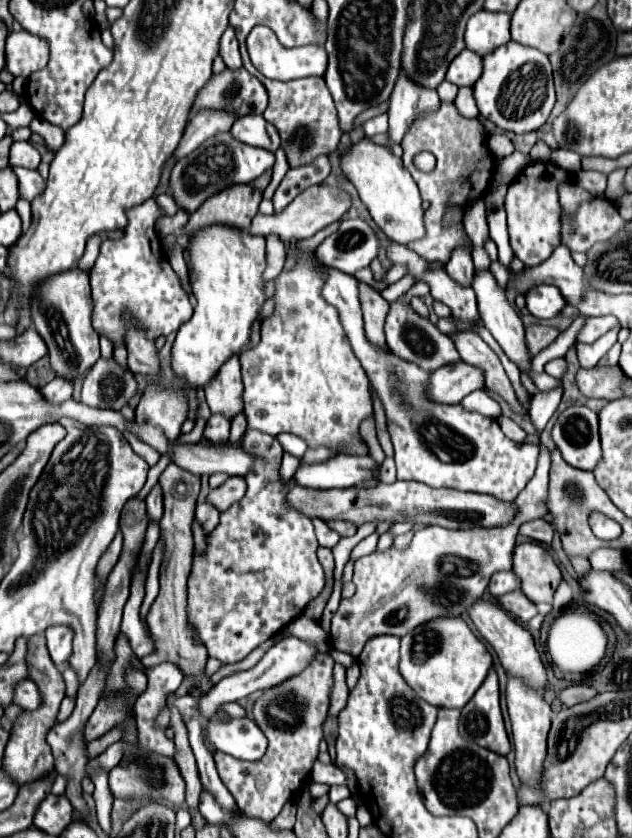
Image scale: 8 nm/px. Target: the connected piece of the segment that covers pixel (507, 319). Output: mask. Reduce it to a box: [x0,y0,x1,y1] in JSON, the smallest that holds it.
[473,270,557,390]

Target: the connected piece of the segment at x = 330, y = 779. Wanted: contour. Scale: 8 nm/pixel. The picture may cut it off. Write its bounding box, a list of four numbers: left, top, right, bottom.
[311,760,347,786]

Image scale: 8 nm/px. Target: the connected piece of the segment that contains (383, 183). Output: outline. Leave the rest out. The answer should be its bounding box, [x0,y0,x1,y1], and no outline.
[339,138,425,244]

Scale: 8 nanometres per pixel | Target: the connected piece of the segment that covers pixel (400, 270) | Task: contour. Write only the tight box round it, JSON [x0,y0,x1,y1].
[381,264,407,284]

